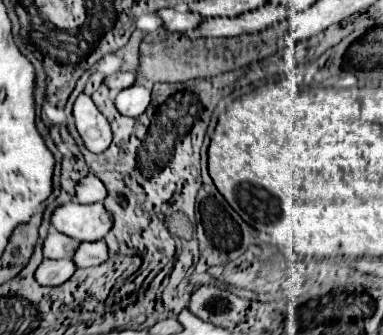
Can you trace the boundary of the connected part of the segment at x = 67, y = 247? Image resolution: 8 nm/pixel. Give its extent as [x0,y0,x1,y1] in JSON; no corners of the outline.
[44,230,78,258]

